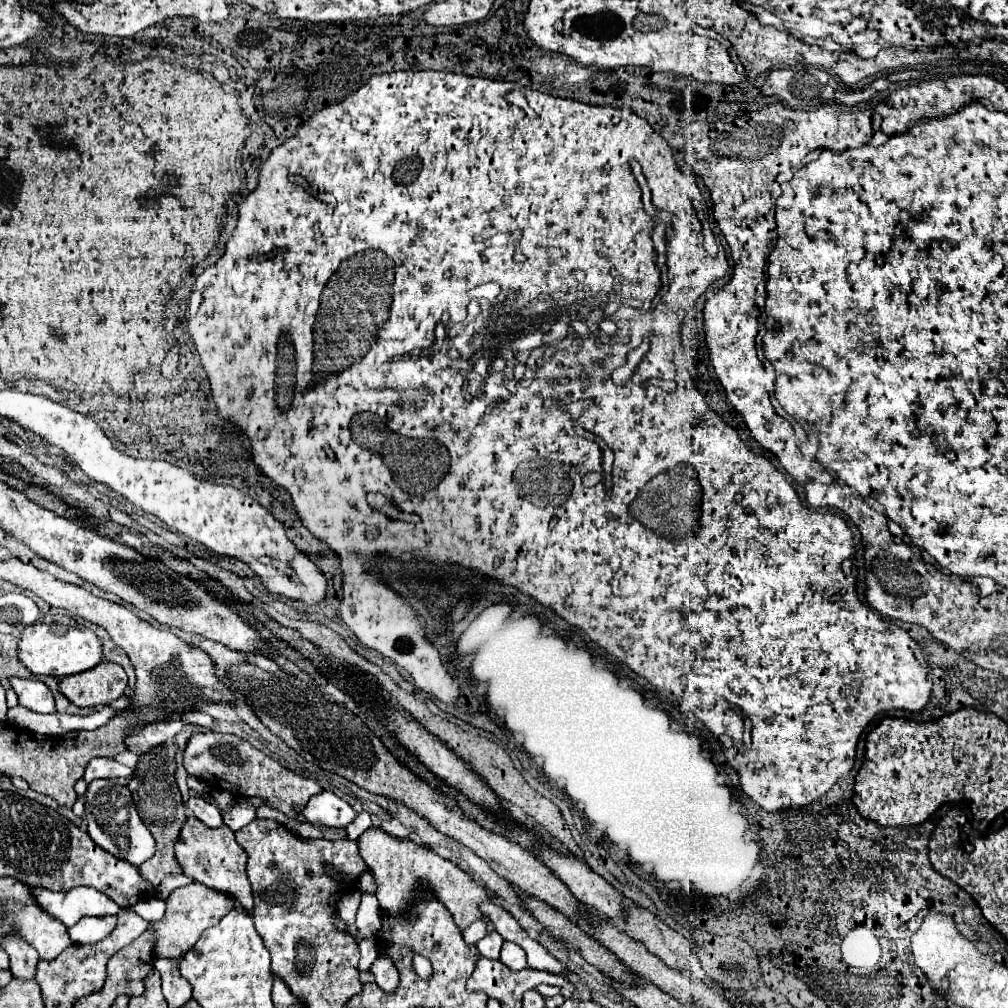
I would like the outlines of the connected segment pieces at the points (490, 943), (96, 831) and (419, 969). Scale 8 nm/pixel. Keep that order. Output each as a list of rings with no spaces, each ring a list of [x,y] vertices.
[[[492,931],[492,933],[488,933],[486,937],[482,937],[478,943],[476,943],[476,949],[478,949],[478,953],[482,955],[482,957],[488,957],[488,959],[498,959],[498,955],[500,955],[500,947],[502,947],[502,937],[496,933],[496,931]]]
[[[112,779],[92,781],[86,791],[84,815],[86,815],[86,823],[88,823],[88,835],[96,841],[96,845],[100,845],[104,851],[112,853],[114,857],[120,857],[134,865],[142,865],[144,861],[148,861],[154,855],[154,851],[156,851],[154,839],[152,839],[150,831],[146,829],[146,825],[142,823],[134,803],[132,803],[132,795],[124,783],[114,783]]]
[[[412,953],[412,965],[414,965],[414,971],[420,979],[430,979],[432,977],[432,965],[426,957],[422,957],[418,953]]]

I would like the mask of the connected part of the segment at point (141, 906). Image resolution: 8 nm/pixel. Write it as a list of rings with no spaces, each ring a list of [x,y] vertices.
[[[146,899],[146,901],[138,901],[134,907],[132,907],[142,919],[146,919],[148,923],[154,923],[154,921],[160,921],[164,917],[164,911],[166,911],[166,903],[162,899]]]

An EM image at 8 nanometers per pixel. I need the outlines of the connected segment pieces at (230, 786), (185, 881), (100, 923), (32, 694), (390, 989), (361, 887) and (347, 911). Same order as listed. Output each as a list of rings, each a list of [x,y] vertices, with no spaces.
[[[194,733],[184,751],[184,767],[190,775],[202,779],[208,785],[220,785],[222,789],[230,791],[236,797],[242,797],[242,795],[268,797],[270,799],[268,803],[274,809],[284,811],[288,817],[292,817],[296,821],[302,821],[294,811],[296,805],[304,807],[304,803],[308,803],[310,795],[316,795],[322,791],[318,781],[302,777],[302,775],[282,767],[278,761],[270,759],[260,749],[252,747],[248,741],[244,741],[236,735]]]
[[[168,875],[162,879],[162,883],[158,885],[158,891],[160,891],[160,897],[166,899],[166,895],[176,889],[176,887],[182,887],[182,885],[188,885],[192,883],[193,879],[188,879],[186,875]]]
[[[116,915],[108,917],[84,917],[80,923],[68,929],[74,943],[94,943],[112,933],[116,927]]]
[[[10,677],[10,685],[14,693],[20,699],[20,705],[36,711],[36,713],[54,713],[54,697],[52,691],[48,689],[46,683],[38,679],[20,679],[20,677]]]
[[[378,957],[378,959],[372,963],[370,971],[372,971],[374,977],[376,977],[376,985],[378,985],[384,993],[394,993],[394,991],[398,989],[398,985],[400,985],[400,973],[398,973],[396,965],[392,963],[392,959],[388,959],[388,957]]]
[[[366,871],[360,879],[358,879],[358,891],[362,895],[376,895],[376,879],[372,875],[372,871]]]
[[[352,891],[342,903],[338,903],[338,917],[344,921],[346,925],[346,931],[352,935],[352,937],[358,937],[358,927],[356,927],[356,913],[358,913],[358,905],[360,905],[360,893],[358,891]]]

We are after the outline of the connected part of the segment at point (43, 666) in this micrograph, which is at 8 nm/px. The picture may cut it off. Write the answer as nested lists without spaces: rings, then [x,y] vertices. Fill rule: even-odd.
[[[48,617],[46,621],[40,619],[32,623],[32,627],[24,629],[20,635],[20,659],[34,675],[76,675],[96,667],[102,661],[102,643],[94,631],[76,621],[64,627],[64,623],[60,623],[60,617]]]

